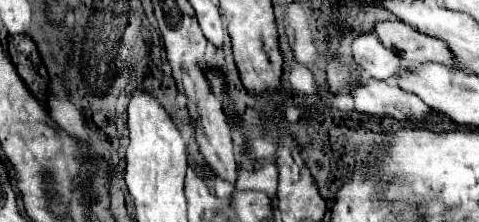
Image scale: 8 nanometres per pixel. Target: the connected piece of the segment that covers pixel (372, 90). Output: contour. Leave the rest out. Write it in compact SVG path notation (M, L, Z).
M367 79L351 87L351 97L355 101L355 109L369 115L379 117L395 117L395 119L423 119L431 113L431 109L411 93L397 89L391 81Z

